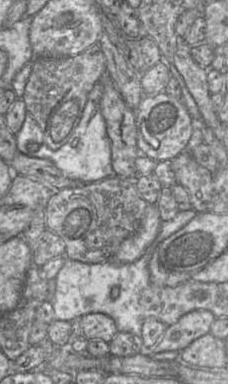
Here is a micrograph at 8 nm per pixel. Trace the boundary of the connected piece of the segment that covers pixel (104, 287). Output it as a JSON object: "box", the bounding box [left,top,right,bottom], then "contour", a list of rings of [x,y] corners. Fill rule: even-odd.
{"box":[52,208,197,337],"contour":[[[192,208],[180,211],[169,221],[162,221],[153,243],[143,256],[133,263],[122,264],[115,260],[108,260],[103,263],[89,264],[67,258],[56,276],[56,291],[52,300],[55,320],[71,322],[87,314],[101,313],[114,320],[118,332],[141,337],[145,318],[141,315],[139,299],[141,292],[150,284],[149,261],[160,243],[183,228],[196,215],[197,212]],[[115,286],[120,288],[120,295],[112,299],[111,289]]]}

